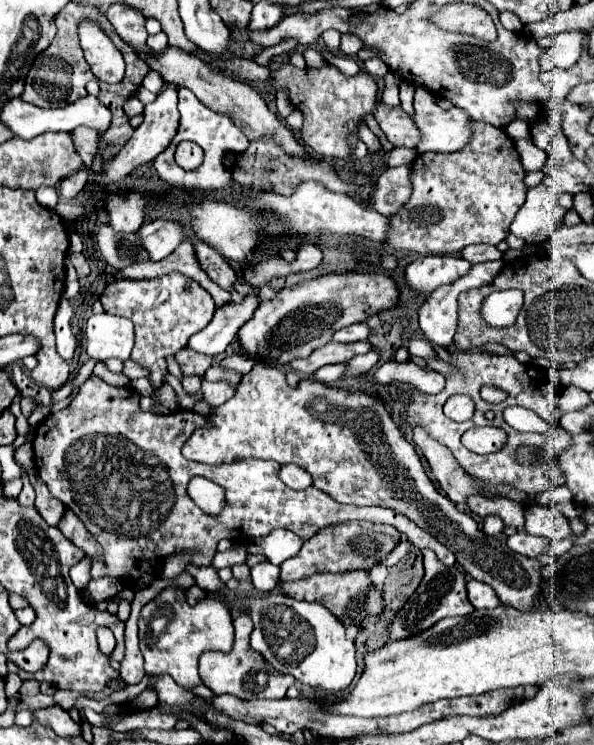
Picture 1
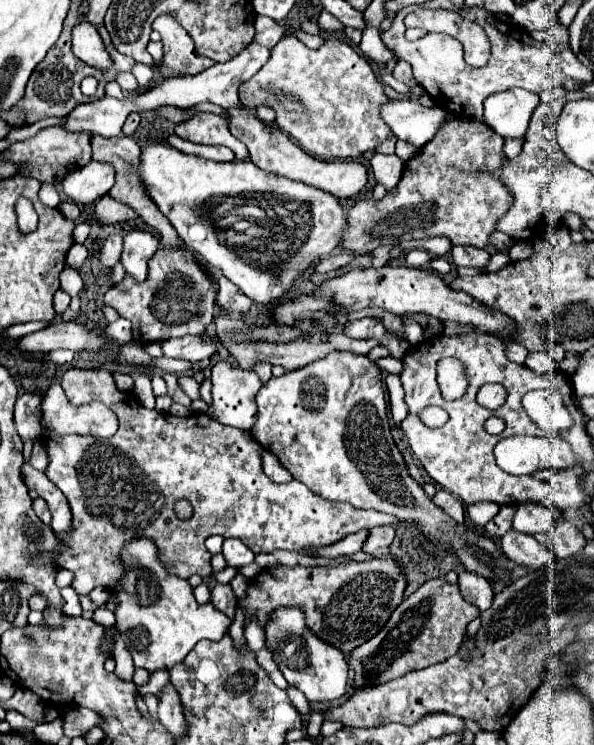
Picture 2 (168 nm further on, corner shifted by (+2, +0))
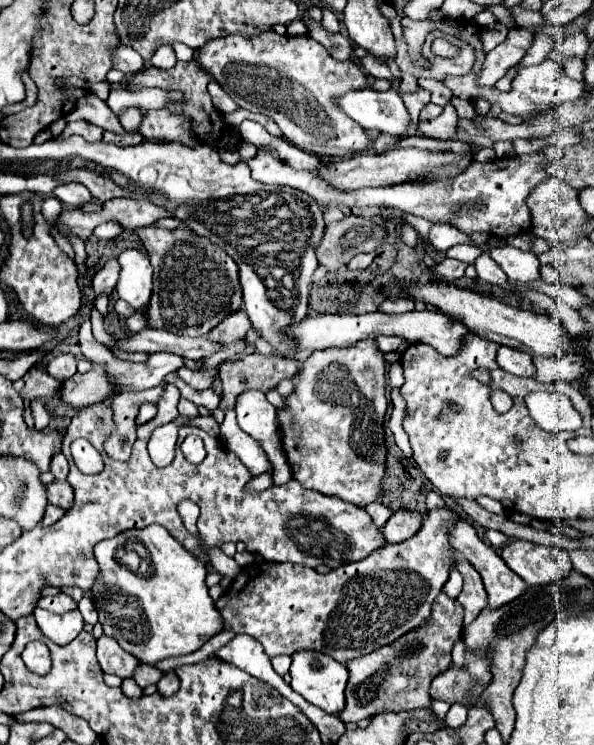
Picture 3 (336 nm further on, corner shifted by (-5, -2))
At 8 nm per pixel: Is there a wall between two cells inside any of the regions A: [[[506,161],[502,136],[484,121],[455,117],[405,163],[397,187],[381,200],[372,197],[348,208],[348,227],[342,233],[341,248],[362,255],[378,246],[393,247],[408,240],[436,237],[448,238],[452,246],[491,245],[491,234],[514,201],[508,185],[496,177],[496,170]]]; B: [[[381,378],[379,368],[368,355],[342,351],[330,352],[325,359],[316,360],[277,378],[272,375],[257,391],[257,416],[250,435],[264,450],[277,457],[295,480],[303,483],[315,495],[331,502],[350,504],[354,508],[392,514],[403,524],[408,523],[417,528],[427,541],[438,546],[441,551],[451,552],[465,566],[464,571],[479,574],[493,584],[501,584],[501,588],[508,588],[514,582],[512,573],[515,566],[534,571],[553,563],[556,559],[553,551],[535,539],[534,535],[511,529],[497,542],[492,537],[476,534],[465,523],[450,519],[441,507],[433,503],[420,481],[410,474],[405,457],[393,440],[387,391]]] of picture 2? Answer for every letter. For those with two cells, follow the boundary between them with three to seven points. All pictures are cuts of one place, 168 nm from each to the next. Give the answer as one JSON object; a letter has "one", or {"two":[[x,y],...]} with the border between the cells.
{"A":"one","B":{"two":[[498,541],[499,548],[515,565]]}}

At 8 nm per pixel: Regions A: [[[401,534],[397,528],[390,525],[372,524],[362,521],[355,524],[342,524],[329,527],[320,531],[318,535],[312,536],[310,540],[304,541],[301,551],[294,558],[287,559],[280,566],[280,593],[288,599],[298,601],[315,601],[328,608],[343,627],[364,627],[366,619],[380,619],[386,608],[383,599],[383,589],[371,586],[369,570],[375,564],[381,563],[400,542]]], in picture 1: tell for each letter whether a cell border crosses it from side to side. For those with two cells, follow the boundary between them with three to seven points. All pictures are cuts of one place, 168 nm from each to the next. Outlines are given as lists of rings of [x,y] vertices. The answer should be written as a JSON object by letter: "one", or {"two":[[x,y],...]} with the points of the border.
{"A":{"two":[[367,571],[361,568],[342,572],[318,571],[301,579],[280,581]]}}

